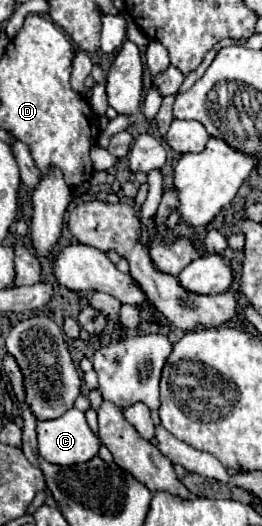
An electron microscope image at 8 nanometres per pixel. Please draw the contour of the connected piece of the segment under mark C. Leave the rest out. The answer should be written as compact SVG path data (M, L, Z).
M76 408L68 410L64 416L60 416L56 420L38 422L36 434L38 434L40 456L44 460L48 460L50 464L58 464L58 466L72 466L72 464L88 462L98 454L98 448L100 448L100 438L88 428L84 414Z

